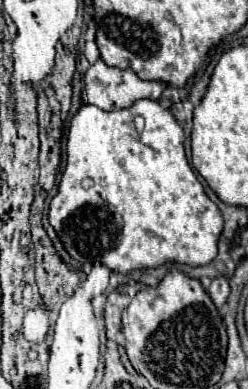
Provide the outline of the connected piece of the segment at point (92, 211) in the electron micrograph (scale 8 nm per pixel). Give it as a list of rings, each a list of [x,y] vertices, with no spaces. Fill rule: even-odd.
[[[102,59],[84,73],[82,101],[92,105],[82,105],[70,121],[66,147],[68,165],[48,215],[66,251],[80,263],[100,261],[112,271],[130,273],[142,267],[160,267],[168,261],[208,265],[218,253],[218,237],[222,233],[220,209],[204,193],[202,183],[188,165],[182,127],[174,115],[158,103],[162,89],[164,85],[160,81],[144,81],[132,69],[108,67]],[[136,115],[144,117],[142,133],[134,127]]]

